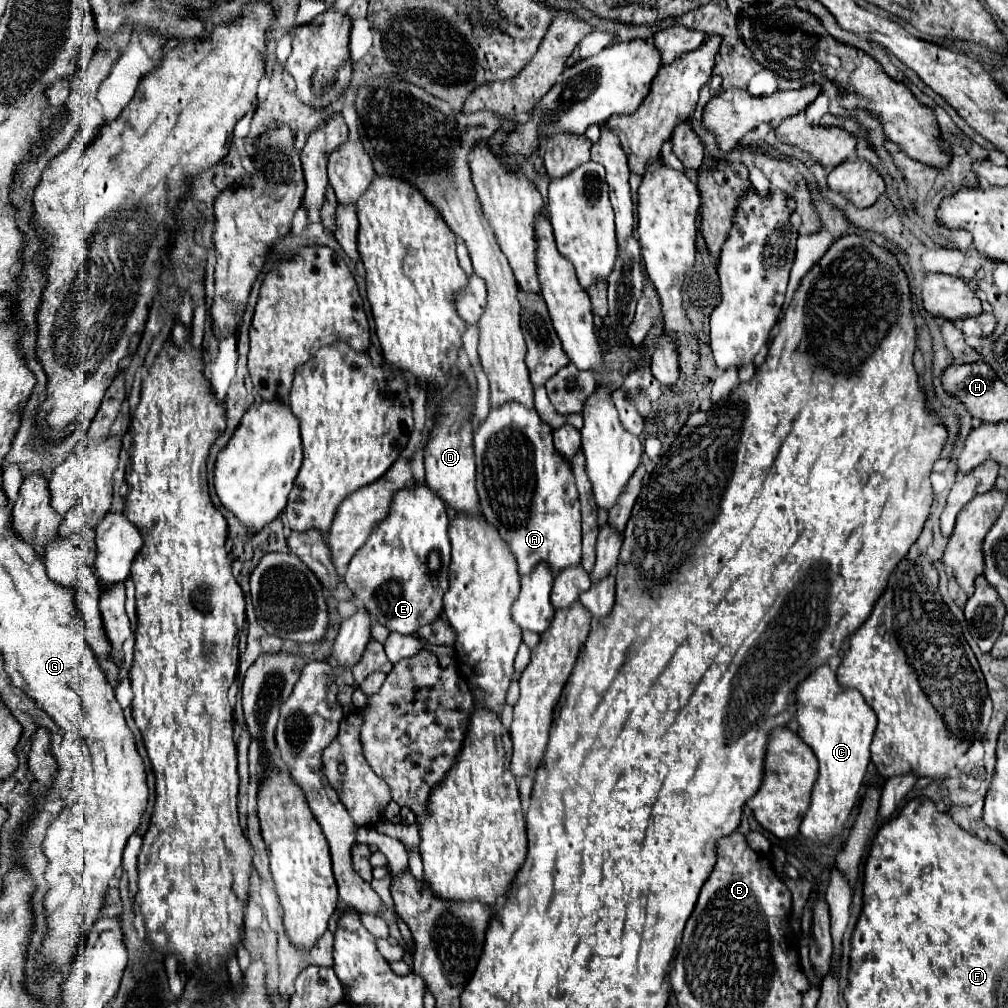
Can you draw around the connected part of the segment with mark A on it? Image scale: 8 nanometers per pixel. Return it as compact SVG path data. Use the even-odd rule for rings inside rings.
M519 403L491 409L489 417L479 425L473 437L477 459L477 493L481 515L493 525L517 559L519 575L529 575L539 563L547 563L551 571L575 567L581 563L581 515L579 497L571 467L557 459L551 439L551 427L541 421L537 411L529 411Z

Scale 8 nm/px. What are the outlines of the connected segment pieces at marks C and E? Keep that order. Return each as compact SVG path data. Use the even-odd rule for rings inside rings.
M821 667L797 689L797 721L799 737L819 759L819 777L813 787L811 807L803 817L799 833L805 841L829 845L843 833L855 809L857 793L871 761L869 747L877 729L877 717L859 691L839 687L835 673L829 667Z
M417 485L413 491L399 491L393 497L391 515L373 527L369 539L351 559L345 583L353 591L359 603L369 611L371 621L387 627L391 633L417 635L423 625L435 623L443 613L443 595L449 589L449 563L451 563L451 543L449 543L449 519L447 509L425 485Z

